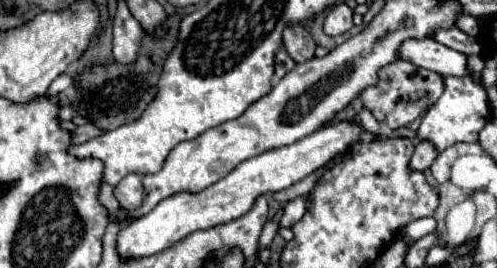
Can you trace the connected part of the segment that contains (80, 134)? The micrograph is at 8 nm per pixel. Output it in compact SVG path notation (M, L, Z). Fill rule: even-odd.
M87 123L87 125L81 125L81 127L77 127L77 129L73 131L73 141L75 141L75 143L85 143L85 141L89 141L89 139L93 139L93 137L99 137L101 133L105 133L105 131L99 129L99 127L93 125L93 123Z

